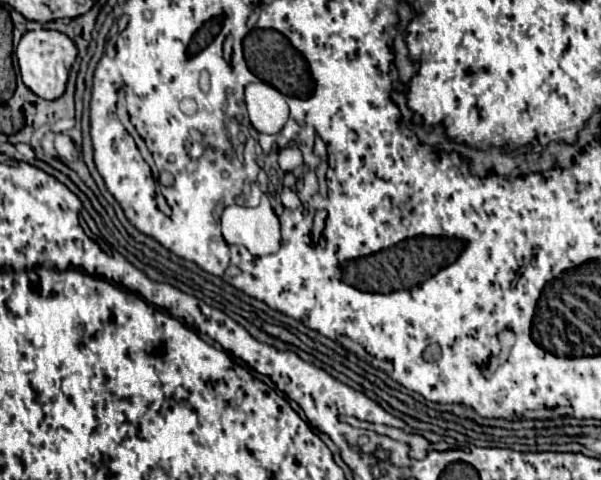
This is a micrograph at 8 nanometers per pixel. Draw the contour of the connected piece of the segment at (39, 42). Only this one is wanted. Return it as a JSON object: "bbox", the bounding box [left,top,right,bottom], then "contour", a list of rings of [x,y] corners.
{"bbox":[17,30,77,100],"contour":[[[29,30],[23,34],[19,46],[17,46],[17,60],[21,70],[23,84],[45,100],[55,100],[65,92],[69,70],[75,62],[77,48],[69,36],[55,30]]]}

